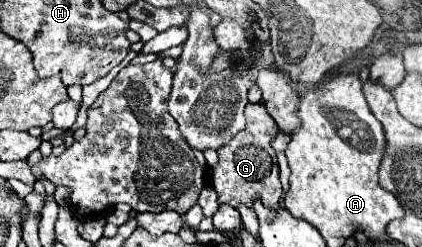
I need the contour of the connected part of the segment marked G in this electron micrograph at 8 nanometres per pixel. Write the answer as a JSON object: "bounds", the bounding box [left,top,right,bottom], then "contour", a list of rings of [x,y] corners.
{"bounds":[212,103,282,209],"contour":[[[248,103],[244,109],[244,117],[246,127],[236,137],[232,137],[232,141],[228,141],[218,149],[220,161],[212,171],[212,185],[218,191],[218,201],[230,207],[238,207],[240,203],[252,207],[252,201],[260,197],[264,205],[278,209],[282,185],[278,179],[276,153],[270,147],[272,139],[276,137],[276,121],[268,115],[266,107],[260,103]]]}

